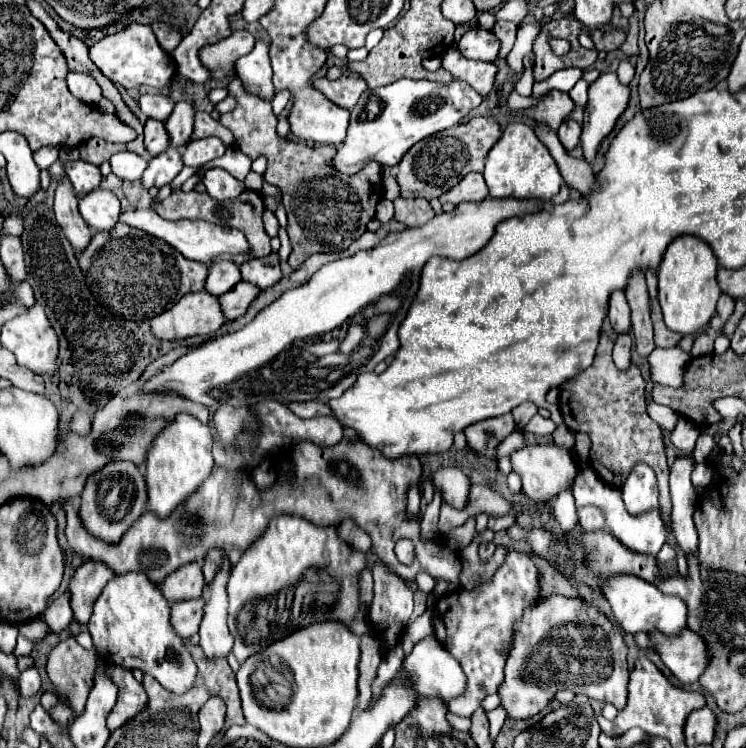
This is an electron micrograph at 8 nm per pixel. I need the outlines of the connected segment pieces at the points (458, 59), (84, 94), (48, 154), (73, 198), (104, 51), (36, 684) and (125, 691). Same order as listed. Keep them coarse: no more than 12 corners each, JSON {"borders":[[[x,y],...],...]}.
{"borders":[[[457,49],[443,55],[443,69],[483,97],[497,75],[495,63],[465,59]],[[69,73],[67,85],[73,97],[97,105],[103,97],[89,75]],[[41,147],[33,153],[39,169],[55,163],[59,147]],[[67,177],[55,189],[53,211],[73,245],[85,249],[93,237],[77,211],[77,195]],[[133,23],[89,49],[127,91],[163,89],[175,75],[149,25]],[[37,669],[21,671],[17,685],[23,697],[33,697],[41,687]],[[107,665],[119,689],[107,727],[125,725],[145,709],[147,693],[129,669]]]}

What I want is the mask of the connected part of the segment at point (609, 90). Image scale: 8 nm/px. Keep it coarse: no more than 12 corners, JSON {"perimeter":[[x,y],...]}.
{"perimeter":[[615,71],[589,85],[581,133],[595,163],[601,141],[627,109],[629,85]]}

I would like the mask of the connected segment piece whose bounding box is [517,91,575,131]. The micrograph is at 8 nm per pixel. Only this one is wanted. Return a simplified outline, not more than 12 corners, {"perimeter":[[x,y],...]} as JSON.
{"perimeter":[[551,91],[527,111],[533,121],[553,131],[569,117],[575,103],[567,93]]}

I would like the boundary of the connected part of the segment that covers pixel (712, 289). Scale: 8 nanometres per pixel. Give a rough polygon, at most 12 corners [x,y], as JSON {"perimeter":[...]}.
{"perimeter":[[679,235],[657,269],[671,331],[697,333],[721,295],[717,257]]}

